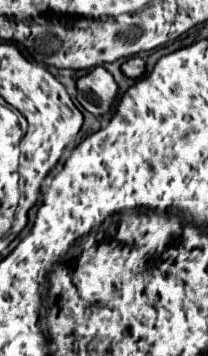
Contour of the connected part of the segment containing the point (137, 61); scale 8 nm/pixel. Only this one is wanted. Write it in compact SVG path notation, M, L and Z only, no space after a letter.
M131 57L121 65L121 73L127 77L141 77L145 71L145 61L141 57Z

